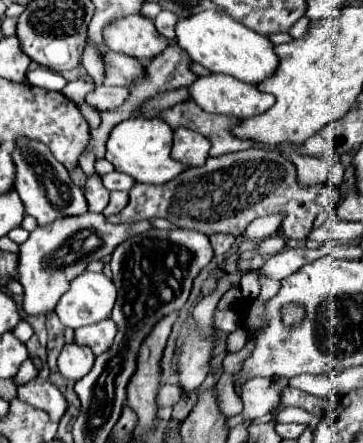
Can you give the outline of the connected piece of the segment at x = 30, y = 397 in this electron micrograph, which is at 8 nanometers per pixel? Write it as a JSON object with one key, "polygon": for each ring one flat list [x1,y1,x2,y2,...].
{"polygon":[[36,378,36,380,20,386,18,398,40,410,46,410,50,419,56,423,60,422,68,408,64,394,50,380,44,380,44,378]]}

